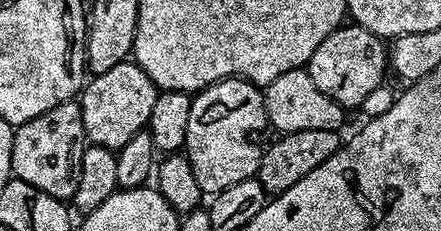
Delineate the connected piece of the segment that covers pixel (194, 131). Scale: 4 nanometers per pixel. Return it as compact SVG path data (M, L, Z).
M226 77L208 85L193 97L191 115L187 115L187 135L183 150L195 171L202 194L227 191L243 179L256 177L261 166L261 132L267 129L265 94L258 86L241 77Z

